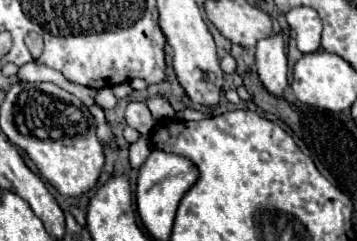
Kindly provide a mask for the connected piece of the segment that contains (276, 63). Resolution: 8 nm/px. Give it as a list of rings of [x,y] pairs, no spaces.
[[[278,35],[258,41],[256,69],[264,89],[276,97],[282,97],[288,85],[288,61],[284,53],[284,43]]]

